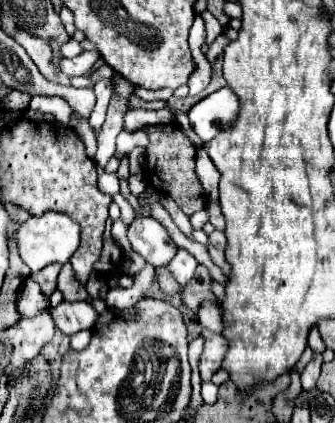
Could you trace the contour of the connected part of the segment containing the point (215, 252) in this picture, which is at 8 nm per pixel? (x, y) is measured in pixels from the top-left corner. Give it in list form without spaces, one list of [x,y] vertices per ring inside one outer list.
[[[214,230],[210,236],[208,236],[208,254],[212,258],[212,262],[228,276],[230,274],[230,266],[224,258],[224,246],[226,246],[226,238],[224,238],[224,232],[220,230]]]

